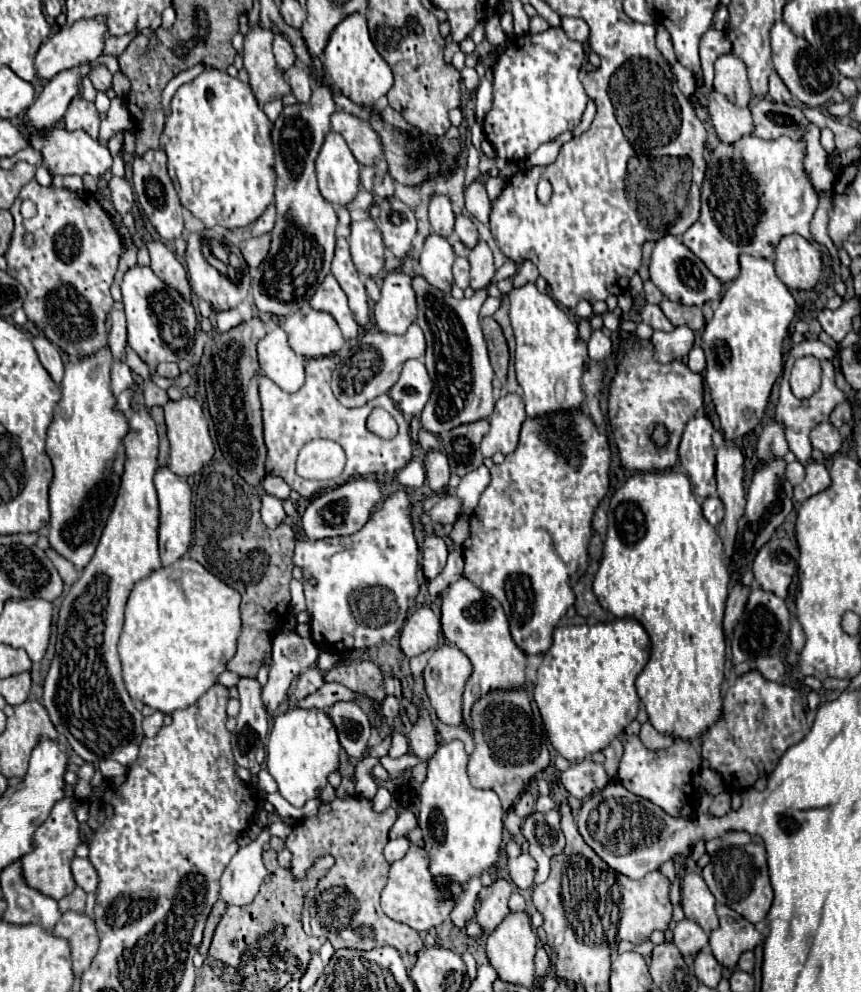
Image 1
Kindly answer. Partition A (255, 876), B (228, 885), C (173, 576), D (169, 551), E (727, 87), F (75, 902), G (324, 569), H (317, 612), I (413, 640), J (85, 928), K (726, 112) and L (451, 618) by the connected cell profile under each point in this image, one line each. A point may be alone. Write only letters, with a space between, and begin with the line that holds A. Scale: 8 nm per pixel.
A B
C
D
E
F
G H
I
J
K
L

